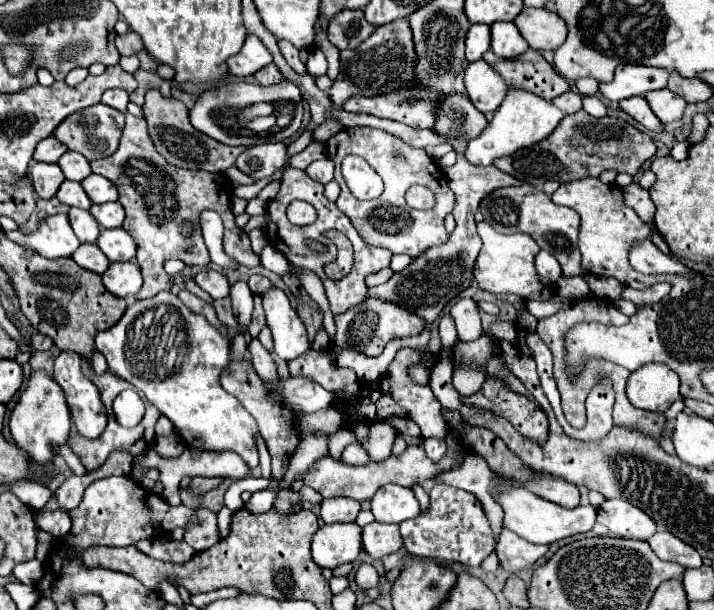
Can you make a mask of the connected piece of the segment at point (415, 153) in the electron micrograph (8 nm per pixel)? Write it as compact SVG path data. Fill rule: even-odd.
M360 127L360 129L342 129L340 133L336 133L326 143L326 155L336 163L334 181L340 185L340 197L336 199L336 205L352 219L352 225L366 243L374 247L384 247L392 253L406 253L410 257L418 257L428 247L442 245L444 241L448 241L448 233L444 229L444 217L452 213L456 197L448 187L448 177L438 167L434 167L434 161L428 157L424 149L410 147L386 131ZM350 153L364 157L372 165L372 169L376 169L376 173L384 179L384 193L378 199L358 201L346 189L340 173L340 163L342 157ZM410 185L426 185L428 189L432 189L436 193L436 207L430 211L410 209L404 199L404 193L408 191Z

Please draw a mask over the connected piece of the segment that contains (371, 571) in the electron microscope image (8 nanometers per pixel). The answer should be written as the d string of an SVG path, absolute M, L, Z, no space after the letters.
M363 564L356 573L356 583L363 589L377 587L379 578L375 569L368 564Z

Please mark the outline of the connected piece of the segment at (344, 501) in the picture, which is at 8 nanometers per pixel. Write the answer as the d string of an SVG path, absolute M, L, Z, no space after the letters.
M334 497L322 501L320 517L324 523L350 523L356 521L360 511L360 503L348 497Z

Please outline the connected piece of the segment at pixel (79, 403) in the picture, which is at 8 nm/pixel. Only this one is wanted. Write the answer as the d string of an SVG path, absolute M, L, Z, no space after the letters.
M60 353L54 363L54 379L66 393L76 431L88 439L100 437L106 429L106 409L100 405L98 387L82 373L80 355Z

